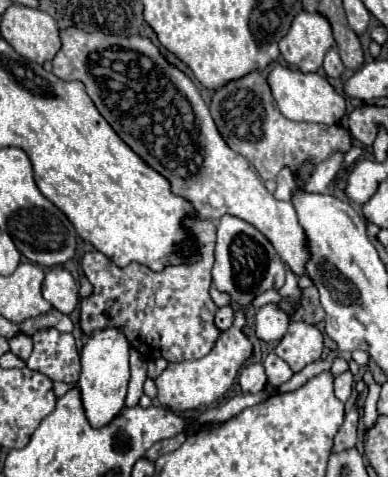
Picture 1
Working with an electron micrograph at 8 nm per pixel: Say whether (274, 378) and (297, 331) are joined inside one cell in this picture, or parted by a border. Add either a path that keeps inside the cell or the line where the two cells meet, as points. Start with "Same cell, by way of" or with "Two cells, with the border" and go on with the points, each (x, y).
Two cells, with the border (271, 349), (278, 356), (280, 356), (280, 358), (283, 358), (290, 365), (290, 368), (292, 368), (292, 370), (295, 373)

